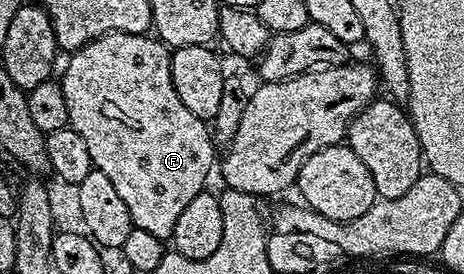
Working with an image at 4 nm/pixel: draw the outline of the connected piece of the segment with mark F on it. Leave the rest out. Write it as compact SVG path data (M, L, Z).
M114 32L95 38L81 50L71 51L69 58L72 59L64 75L58 78L62 96L66 96L68 125L86 140L93 167L114 183L118 196L122 196L126 208L130 208L133 227L165 240L171 239L178 216L182 216L194 196L205 193L208 173L211 170L213 173L218 162L218 147L212 141L209 123L194 116L194 112L182 104L178 92L174 92L169 47L148 34Z

